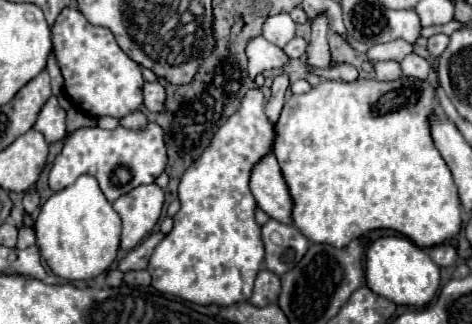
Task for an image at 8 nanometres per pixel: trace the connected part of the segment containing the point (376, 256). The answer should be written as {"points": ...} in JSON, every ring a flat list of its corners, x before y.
{"points":[[383,236,367,248,365,278,367,278,367,286,375,294,395,304,425,306,433,300,439,288,439,266,435,266,435,262,431,262,431,258,419,246,415,246,409,238]]}

